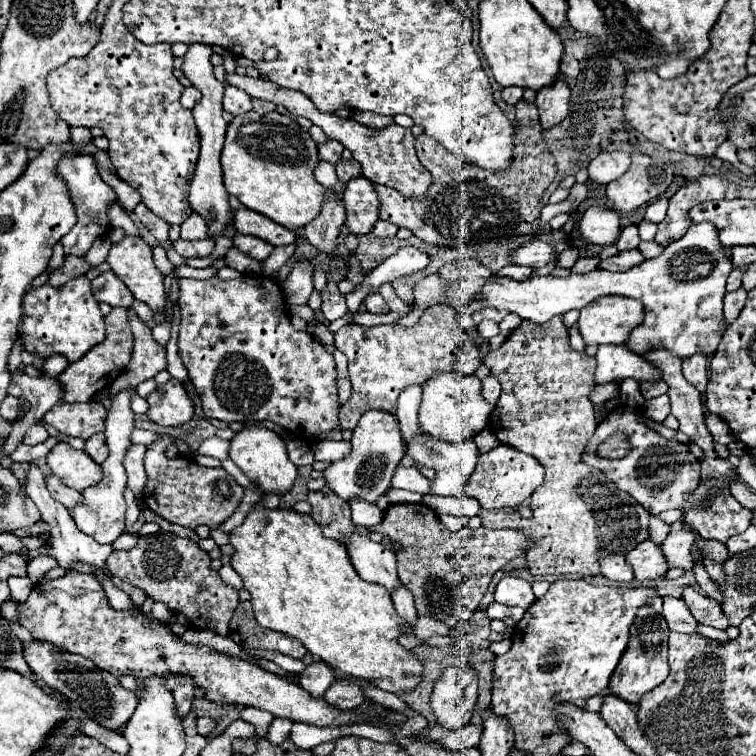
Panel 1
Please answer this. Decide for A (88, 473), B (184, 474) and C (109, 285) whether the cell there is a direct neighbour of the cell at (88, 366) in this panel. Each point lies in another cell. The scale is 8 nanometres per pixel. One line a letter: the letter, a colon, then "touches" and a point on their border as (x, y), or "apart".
A: apart
B: apart
C: touches (120, 307)

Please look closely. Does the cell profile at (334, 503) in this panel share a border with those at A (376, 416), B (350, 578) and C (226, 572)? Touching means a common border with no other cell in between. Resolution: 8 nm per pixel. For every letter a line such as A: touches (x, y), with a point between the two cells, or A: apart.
A: touches (335, 493)
B: touches (323, 533)
C: apart

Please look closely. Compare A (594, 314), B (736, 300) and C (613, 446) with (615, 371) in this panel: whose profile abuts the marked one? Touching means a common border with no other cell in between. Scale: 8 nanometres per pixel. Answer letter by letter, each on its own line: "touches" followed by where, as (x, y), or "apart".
A: touches (611, 344)
B: apart
C: apart

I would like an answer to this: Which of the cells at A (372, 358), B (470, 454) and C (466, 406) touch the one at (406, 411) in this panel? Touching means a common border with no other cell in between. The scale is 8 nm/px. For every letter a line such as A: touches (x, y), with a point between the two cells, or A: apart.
A: touches (400, 392)
B: touches (413, 436)
C: touches (419, 407)

